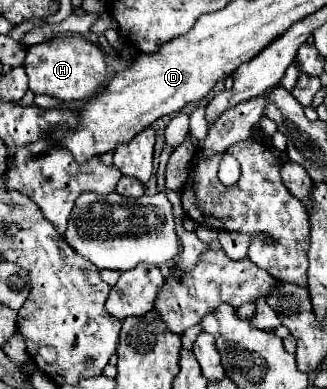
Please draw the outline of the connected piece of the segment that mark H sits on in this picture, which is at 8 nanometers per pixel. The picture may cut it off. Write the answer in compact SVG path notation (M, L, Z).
M56 36L44 44L30 46L26 50L24 70L28 74L28 88L34 94L46 94L62 102L86 102L108 82L108 68L100 46L82 36Z

